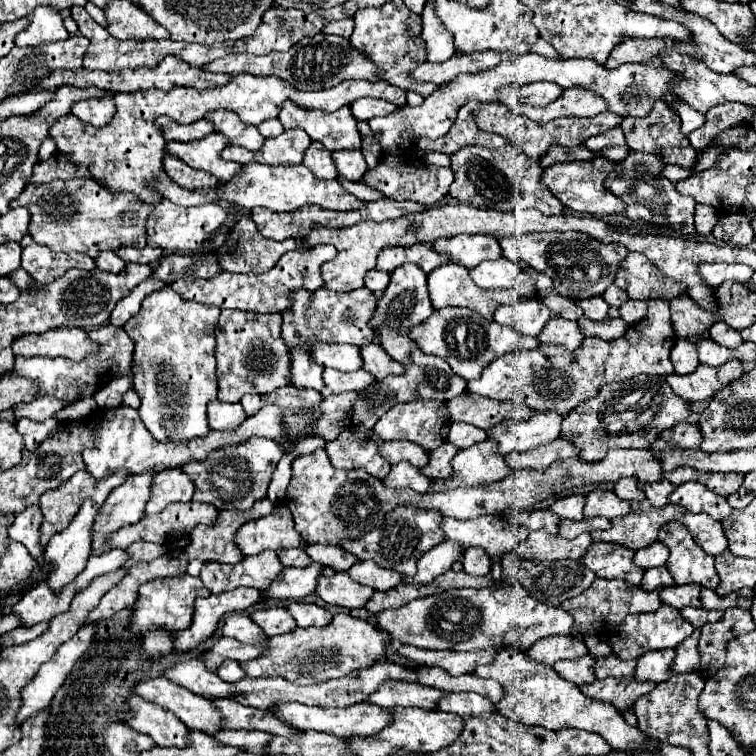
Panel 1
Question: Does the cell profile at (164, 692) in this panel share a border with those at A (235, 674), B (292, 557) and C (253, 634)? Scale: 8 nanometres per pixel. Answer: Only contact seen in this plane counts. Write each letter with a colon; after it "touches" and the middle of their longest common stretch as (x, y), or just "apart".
A: apart
B: apart
C: apart

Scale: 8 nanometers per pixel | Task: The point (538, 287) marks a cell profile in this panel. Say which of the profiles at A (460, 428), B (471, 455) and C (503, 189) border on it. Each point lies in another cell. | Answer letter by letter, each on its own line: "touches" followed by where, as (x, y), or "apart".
A: apart
B: apart
C: apart

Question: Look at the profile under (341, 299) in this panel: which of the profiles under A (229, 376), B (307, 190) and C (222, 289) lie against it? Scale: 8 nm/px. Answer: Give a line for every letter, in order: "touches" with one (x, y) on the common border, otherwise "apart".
A: touches (281, 332)
B: apart
C: touches (296, 292)

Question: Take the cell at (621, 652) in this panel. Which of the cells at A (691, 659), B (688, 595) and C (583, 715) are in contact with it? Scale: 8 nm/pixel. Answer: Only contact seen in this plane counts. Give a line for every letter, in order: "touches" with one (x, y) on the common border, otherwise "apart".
A: touches (684, 640)
B: touches (670, 606)
C: apart

